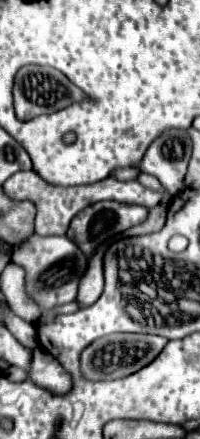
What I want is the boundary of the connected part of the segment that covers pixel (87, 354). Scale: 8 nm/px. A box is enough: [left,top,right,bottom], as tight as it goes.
[80,333,168,381]

